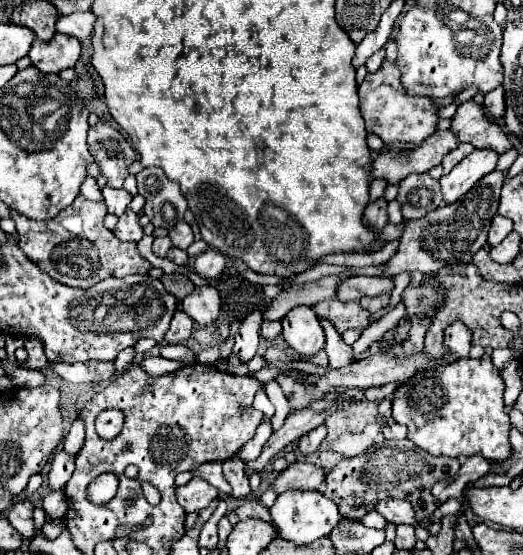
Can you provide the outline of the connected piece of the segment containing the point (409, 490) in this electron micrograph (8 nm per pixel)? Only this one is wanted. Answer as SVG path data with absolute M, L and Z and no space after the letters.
M398 440L398 442L382 442L376 444L366 454L348 458L338 462L328 474L326 474L326 488L322 494L332 498L342 514L346 518L362 518L362 514L374 510L374 504L378 500L386 498L406 498L412 502L416 510L416 518L424 520L428 518L436 508L438 500L432 496L432 486L440 480L450 480L460 468L460 458L448 458L448 456L430 456L424 450L418 450L410 440Z

